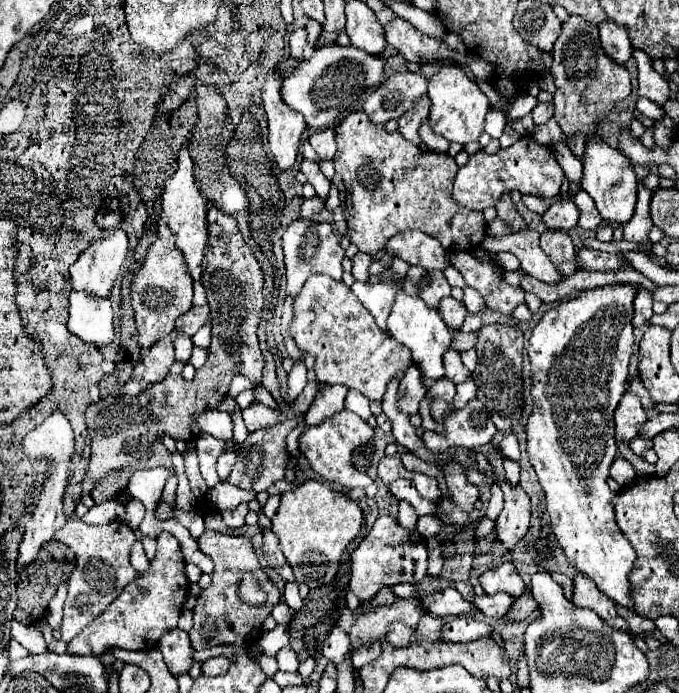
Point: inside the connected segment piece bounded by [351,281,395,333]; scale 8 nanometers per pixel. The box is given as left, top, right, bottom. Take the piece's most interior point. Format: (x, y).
(376, 299)

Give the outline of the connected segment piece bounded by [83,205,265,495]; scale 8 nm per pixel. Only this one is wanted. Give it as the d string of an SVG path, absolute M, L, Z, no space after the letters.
M211 205L207 211L207 223L209 223L209 243L207 243L207 269L203 271L203 285L207 289L207 303L211 307L211 323L213 323L213 341L209 347L209 357L207 363L203 367L197 369L195 379L193 381L185 381L181 375L169 375L163 383L151 385L147 387L141 395L131 397L131 395L109 395L109 397L101 397L97 403L91 403L87 407L85 419L87 419L87 429L91 431L91 459L89 459L89 469L83 481L83 493L91 493L91 489L95 487L95 483L99 479L103 479L109 471L113 469L123 469L123 467L139 467L151 453L151 441L163 433L169 433L175 441L183 439L189 441L191 437L195 439L199 433L197 431L197 415L201 415L203 411L213 411L219 407L219 401L225 399L227 391L229 391L229 383L235 375L249 375L249 379L253 381L255 387L261 387L263 375L263 355L257 343L257 327L261 323L261 313L263 313L263 269L257 263L253 251L247 247L247 243L243 241L239 229L237 229L237 221L233 219L233 215L223 213L217 205Z

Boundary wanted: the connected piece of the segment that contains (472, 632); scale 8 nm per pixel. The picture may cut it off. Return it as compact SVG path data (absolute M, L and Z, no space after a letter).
M455 617L449 619L443 629L443 639L449 641L473 641L479 637L487 637L493 631L493 627L479 623L471 617Z

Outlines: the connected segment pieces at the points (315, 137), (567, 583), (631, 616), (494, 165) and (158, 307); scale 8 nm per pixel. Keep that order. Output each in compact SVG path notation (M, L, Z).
M323 129L323 131L313 133L309 137L309 143L315 149L315 153L319 155L319 161L335 157L337 149L335 149L335 139L333 139L333 129Z
M551 573L551 577L555 579L555 583L559 583L559 587L565 593L565 597L571 599L573 597L573 581L567 575L563 575L563 573Z
M617 605L617 613L629 623L629 629L631 629L635 635L645 635L645 633L653 633L653 631L655 631L655 621L635 615L629 607Z
M521 137L507 149L499 149L495 155L479 151L469 157L467 165L459 167L453 183L453 199L457 205L483 211L487 207L495 207L501 195L519 191L523 195L535 195L543 199L553 199L565 181L565 173L557 163L549 145L539 145L533 137Z
M161 219L157 223L157 239L147 249L141 269L131 281L131 305L135 311L139 341L147 341L147 345L153 345L155 341L167 337L175 329L177 317L191 309L191 297L193 283L191 277L187 275L183 254L179 253L179 249L175 249L175 235Z

